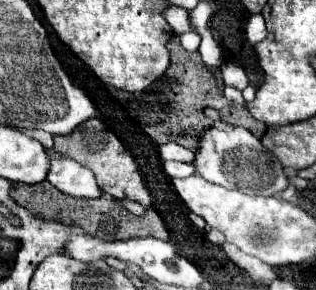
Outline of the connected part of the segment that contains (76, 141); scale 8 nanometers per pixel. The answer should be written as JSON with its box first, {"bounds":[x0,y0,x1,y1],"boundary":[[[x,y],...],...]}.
{"bounds":[53,118,151,206],"boundary":[[[89,118],[81,126],[77,126],[71,134],[67,136],[53,136],[53,152],[71,158],[85,168],[89,168],[95,174],[97,186],[113,196],[113,198],[131,198],[143,206],[151,206],[151,196],[143,184],[143,178],[139,174],[139,168],[133,160],[133,156],[127,152],[127,148],[121,144],[121,140],[99,120],[99,118]]]}

